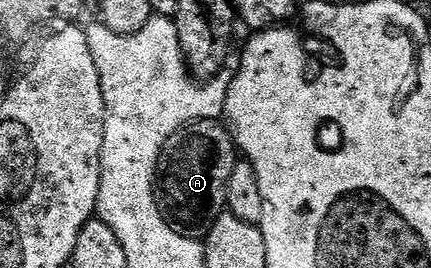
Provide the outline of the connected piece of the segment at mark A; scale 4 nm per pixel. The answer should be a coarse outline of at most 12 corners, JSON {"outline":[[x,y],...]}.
{"outline":[[213,119],[168,137],[154,200],[180,237],[226,211],[236,144]]}

